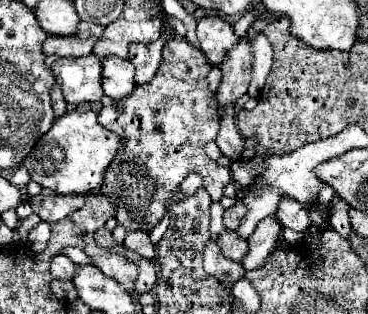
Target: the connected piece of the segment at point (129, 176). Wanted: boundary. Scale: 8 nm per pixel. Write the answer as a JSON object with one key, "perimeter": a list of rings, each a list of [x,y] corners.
{"perimeter":[[[173,37],[163,47],[163,59],[159,71],[151,83],[137,85],[135,91],[125,99],[109,99],[105,97],[103,109],[99,111],[99,123],[109,131],[123,137],[123,147],[109,165],[105,173],[105,183],[101,185],[101,193],[111,197],[117,207],[117,223],[125,227],[125,231],[151,231],[163,217],[165,205],[171,199],[173,191],[181,185],[181,181],[189,173],[197,173],[203,177],[203,187],[207,189],[211,201],[221,201],[223,187],[233,179],[231,169],[219,165],[205,153],[205,145],[217,137],[219,123],[217,123],[217,103],[211,99],[211,91],[207,87],[207,73],[211,65],[207,63],[201,49],[193,47],[191,43],[183,41],[181,37]]]}

